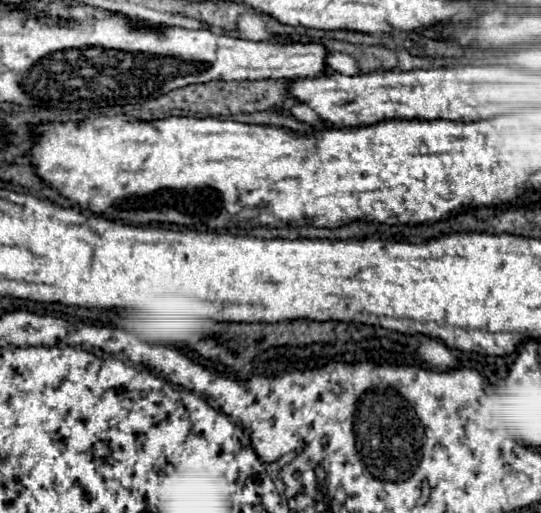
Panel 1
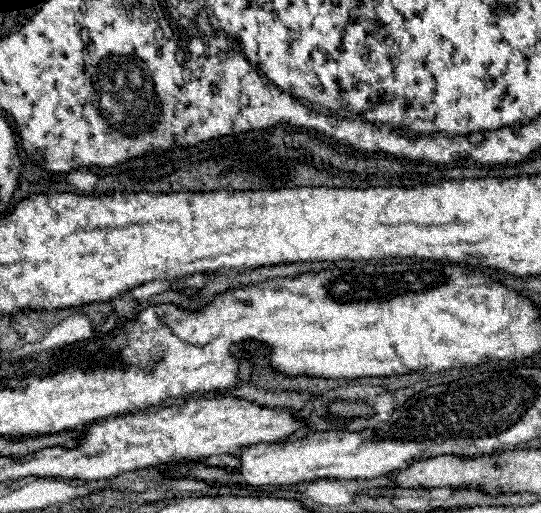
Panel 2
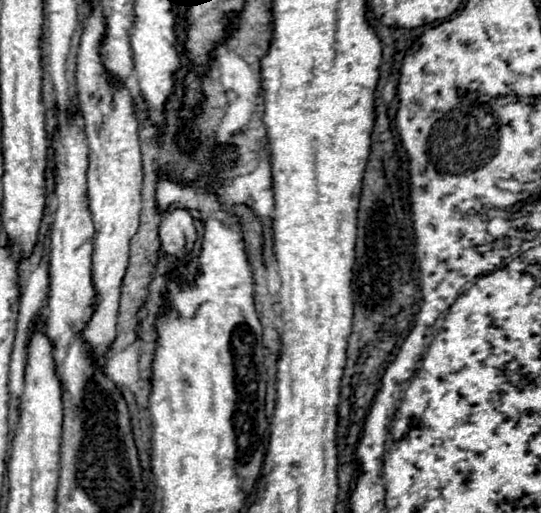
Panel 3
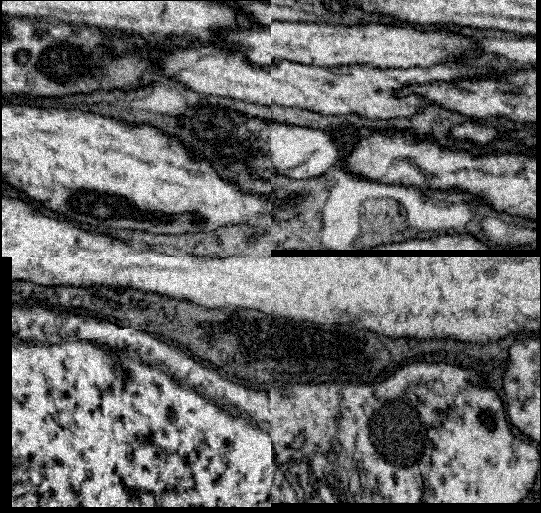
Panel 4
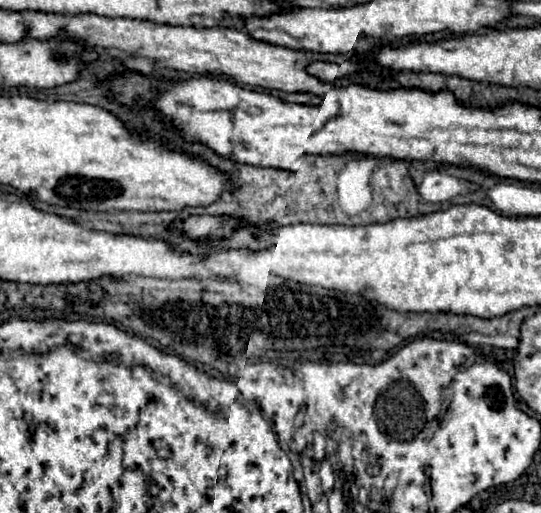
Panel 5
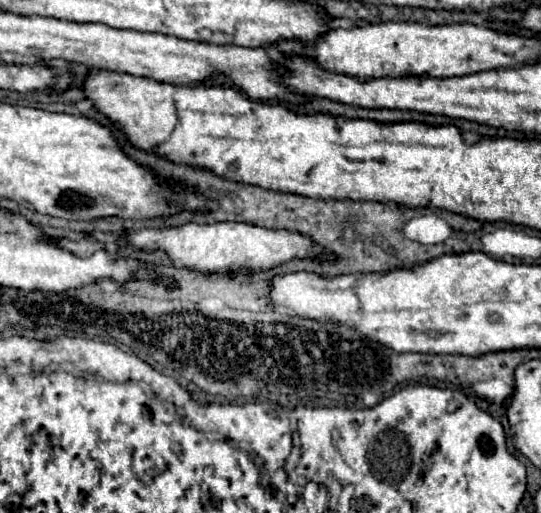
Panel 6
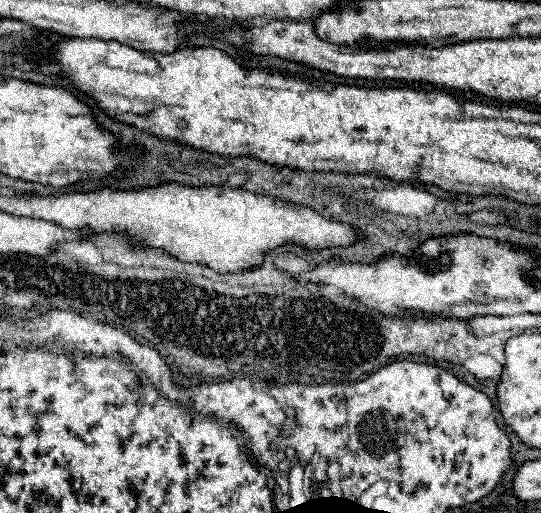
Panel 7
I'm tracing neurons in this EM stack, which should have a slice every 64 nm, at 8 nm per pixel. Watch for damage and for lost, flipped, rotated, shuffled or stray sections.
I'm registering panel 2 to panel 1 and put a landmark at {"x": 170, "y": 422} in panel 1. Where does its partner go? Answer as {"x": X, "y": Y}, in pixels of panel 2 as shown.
{"x": 339, "y": 79}

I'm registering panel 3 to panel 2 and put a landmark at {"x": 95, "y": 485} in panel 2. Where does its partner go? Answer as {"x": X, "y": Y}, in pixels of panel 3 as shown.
{"x": 67, "y": 70}

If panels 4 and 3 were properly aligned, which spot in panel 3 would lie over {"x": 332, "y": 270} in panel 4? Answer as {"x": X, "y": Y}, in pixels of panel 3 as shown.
{"x": 301, "y": 199}

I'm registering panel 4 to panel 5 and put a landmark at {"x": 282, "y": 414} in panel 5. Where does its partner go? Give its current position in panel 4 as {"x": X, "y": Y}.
{"x": 282, "y": 439}

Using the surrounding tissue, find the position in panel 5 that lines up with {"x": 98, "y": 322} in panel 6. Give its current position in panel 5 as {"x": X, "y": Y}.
{"x": 98, "y": 310}

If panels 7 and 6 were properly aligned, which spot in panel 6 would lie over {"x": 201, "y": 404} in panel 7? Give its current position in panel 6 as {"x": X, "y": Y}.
{"x": 214, "y": 434}

